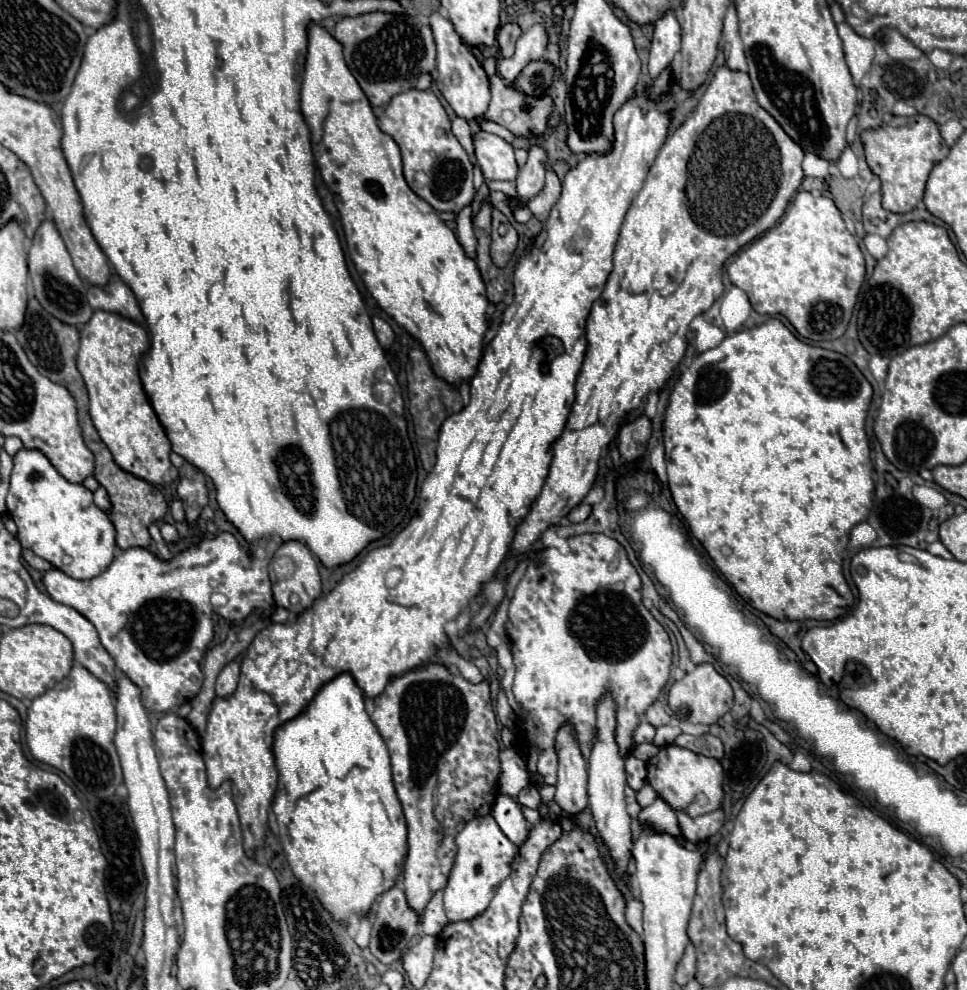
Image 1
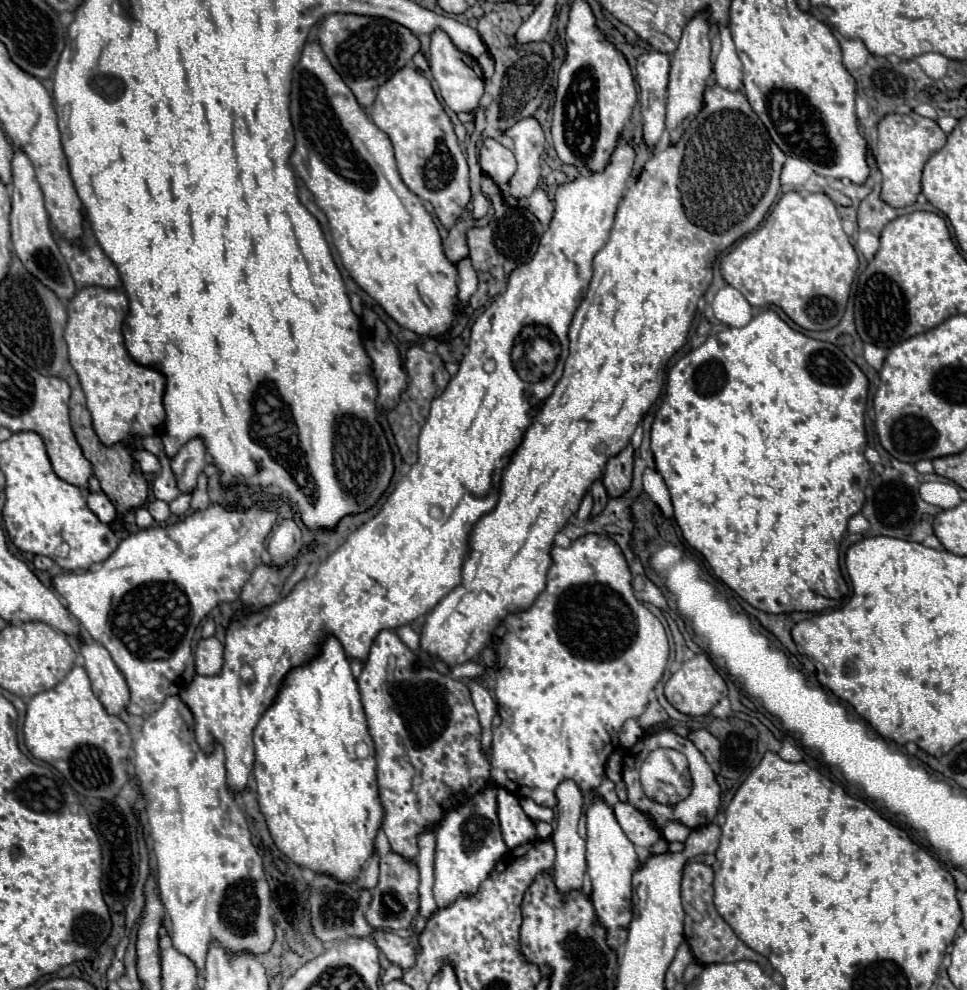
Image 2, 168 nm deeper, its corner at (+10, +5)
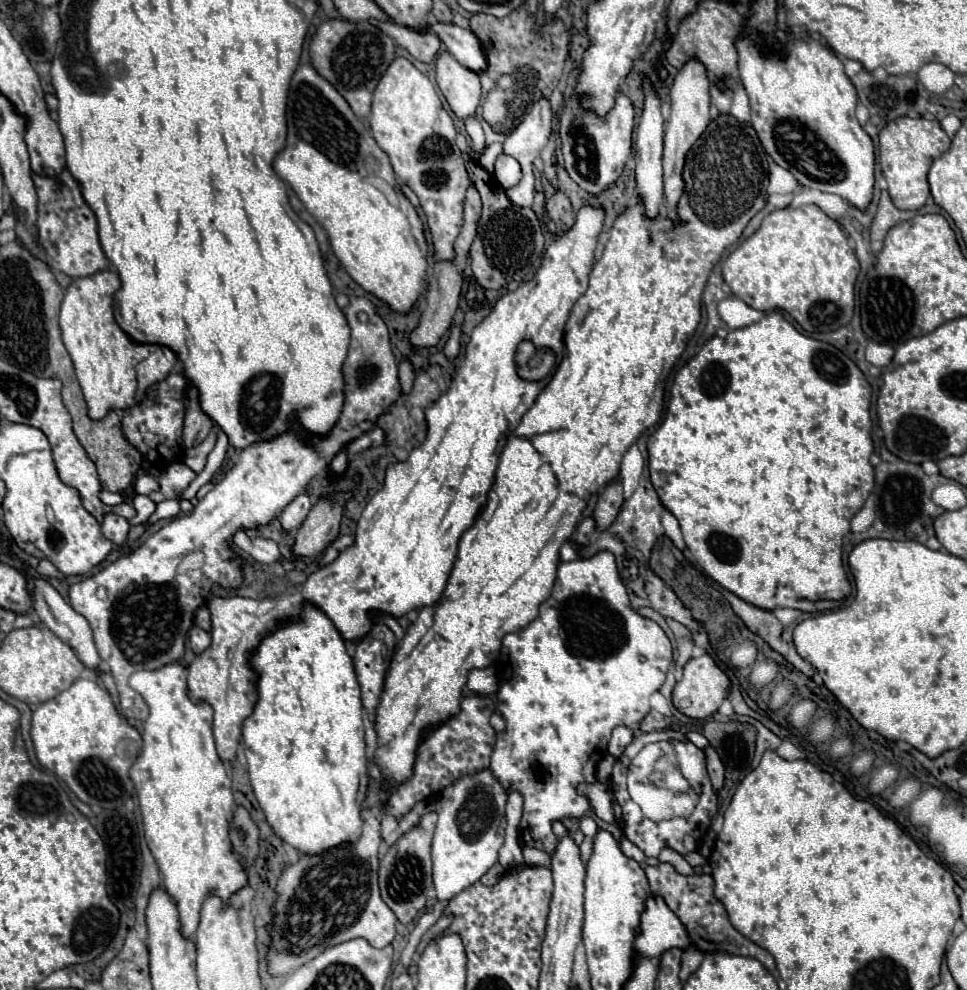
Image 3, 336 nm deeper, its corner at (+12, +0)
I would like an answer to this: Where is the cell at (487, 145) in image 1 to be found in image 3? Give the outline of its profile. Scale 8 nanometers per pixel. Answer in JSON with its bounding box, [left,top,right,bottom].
[494,153,522,189]

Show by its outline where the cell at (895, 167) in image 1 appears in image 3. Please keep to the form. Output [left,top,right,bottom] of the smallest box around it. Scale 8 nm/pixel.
[880,117,950,209]

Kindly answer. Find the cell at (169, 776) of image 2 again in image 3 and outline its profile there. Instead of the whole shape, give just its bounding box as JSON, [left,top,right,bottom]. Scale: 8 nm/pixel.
[130,661,248,935]

